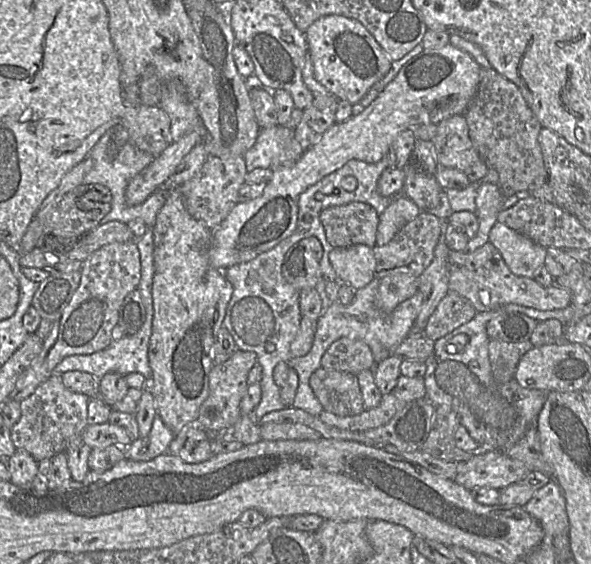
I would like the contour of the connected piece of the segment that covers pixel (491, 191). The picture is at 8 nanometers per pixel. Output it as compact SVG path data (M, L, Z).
M494 183L480 185L476 196L479 227L474 237L469 239L468 250L474 251L489 242L489 233L496 222L498 213L504 208L505 196L499 186Z

